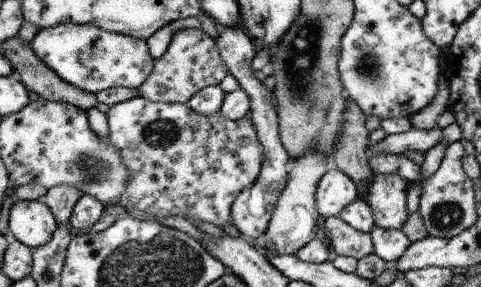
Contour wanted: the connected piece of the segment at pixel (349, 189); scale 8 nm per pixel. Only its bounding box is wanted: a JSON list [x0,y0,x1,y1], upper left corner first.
[315,169,357,218]

